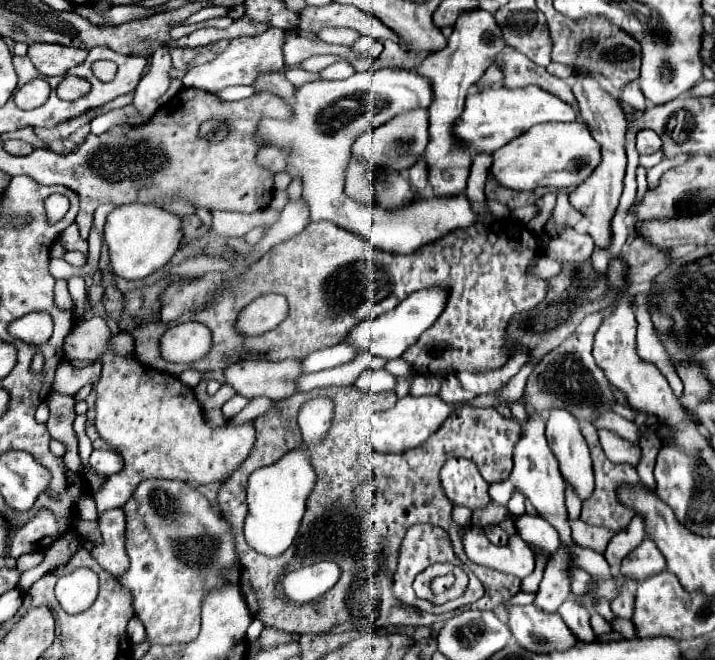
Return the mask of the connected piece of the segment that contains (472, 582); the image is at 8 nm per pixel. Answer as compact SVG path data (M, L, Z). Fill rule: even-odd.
M469 574L469 588L467 588L467 592L465 592L461 598L453 600L453 610L459 608L459 606L463 606L463 604L473 604L473 602L477 602L477 600L483 596L483 592L485 592L485 588L481 586L481 582L479 582L473 574Z

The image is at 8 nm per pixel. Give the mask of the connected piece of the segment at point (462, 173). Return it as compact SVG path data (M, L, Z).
M473 10L459 16L453 34L447 40L447 46L441 52L435 52L433 56L425 58L415 68L405 68L413 70L415 74L421 74L423 78L429 78L433 86L433 102L429 106L429 144L425 150L425 162L429 164L429 184L435 196L457 196L465 192L471 168L471 152L465 150L465 146L457 146L453 142L453 120L461 116L469 88L483 76L495 56L505 48L507 44L501 36L497 22L493 20L493 14L487 10Z

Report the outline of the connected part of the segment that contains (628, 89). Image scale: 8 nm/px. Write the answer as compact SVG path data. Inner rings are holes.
M631 82L625 86L625 90L621 92L621 98L627 106L633 106L637 112L643 112L647 108L647 102L645 102L645 96L641 94L641 88L637 82Z

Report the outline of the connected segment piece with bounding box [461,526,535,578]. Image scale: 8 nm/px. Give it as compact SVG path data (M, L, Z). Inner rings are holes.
M465 526L465 538L461 540L467 558L475 564L489 566L519 578L525 578L535 570L535 556L517 534L509 538L507 546L495 546L487 540L481 528Z

